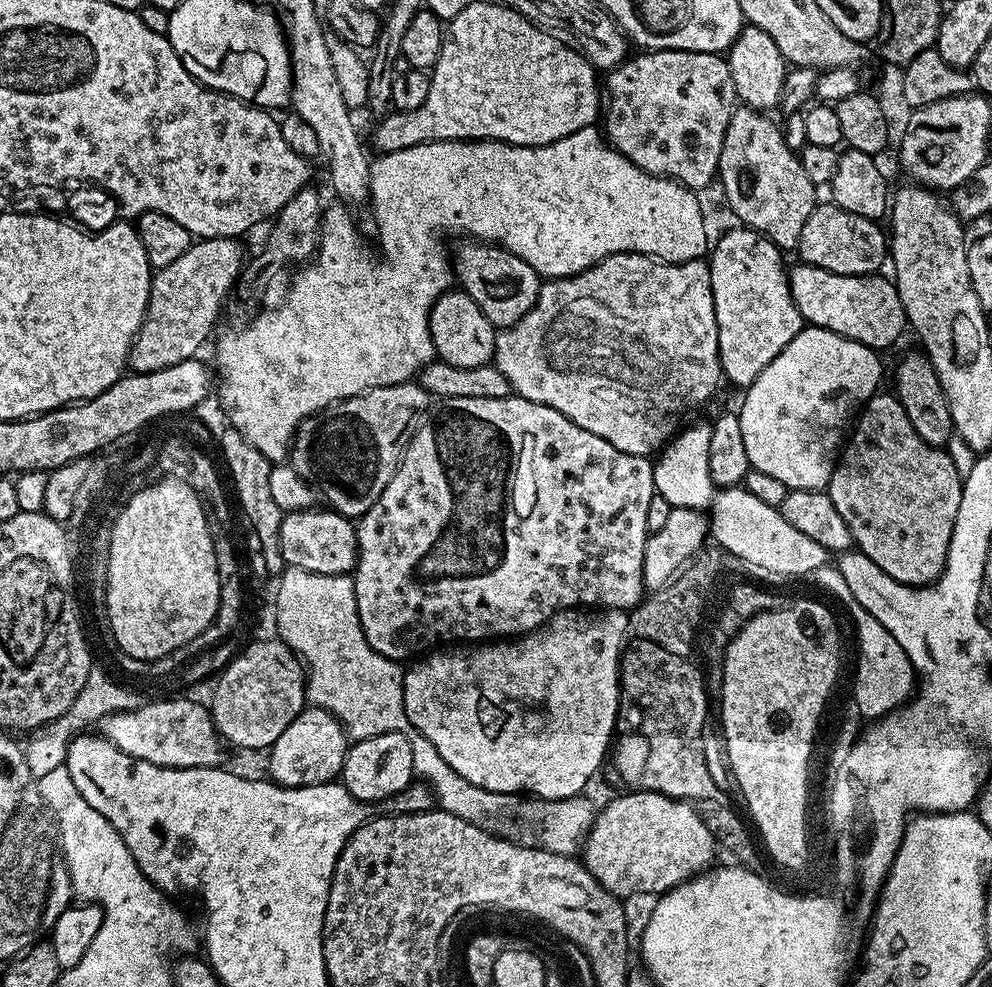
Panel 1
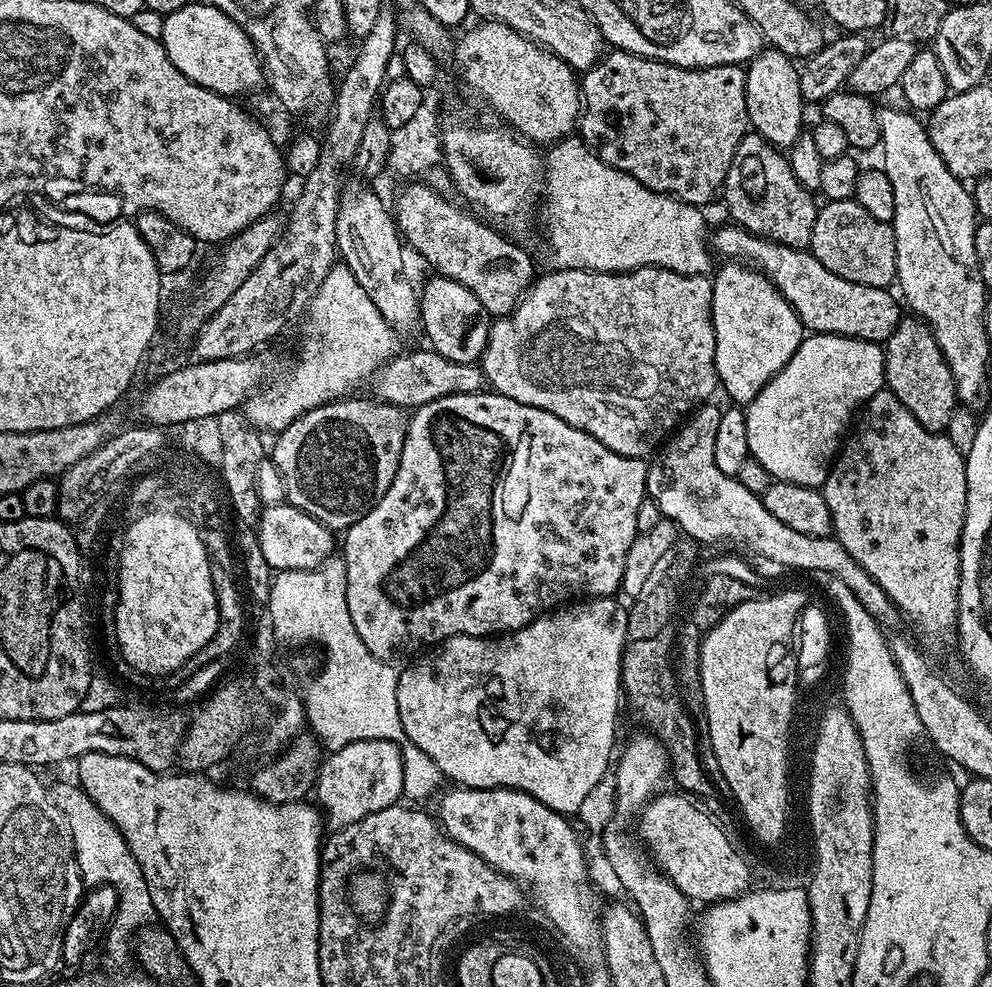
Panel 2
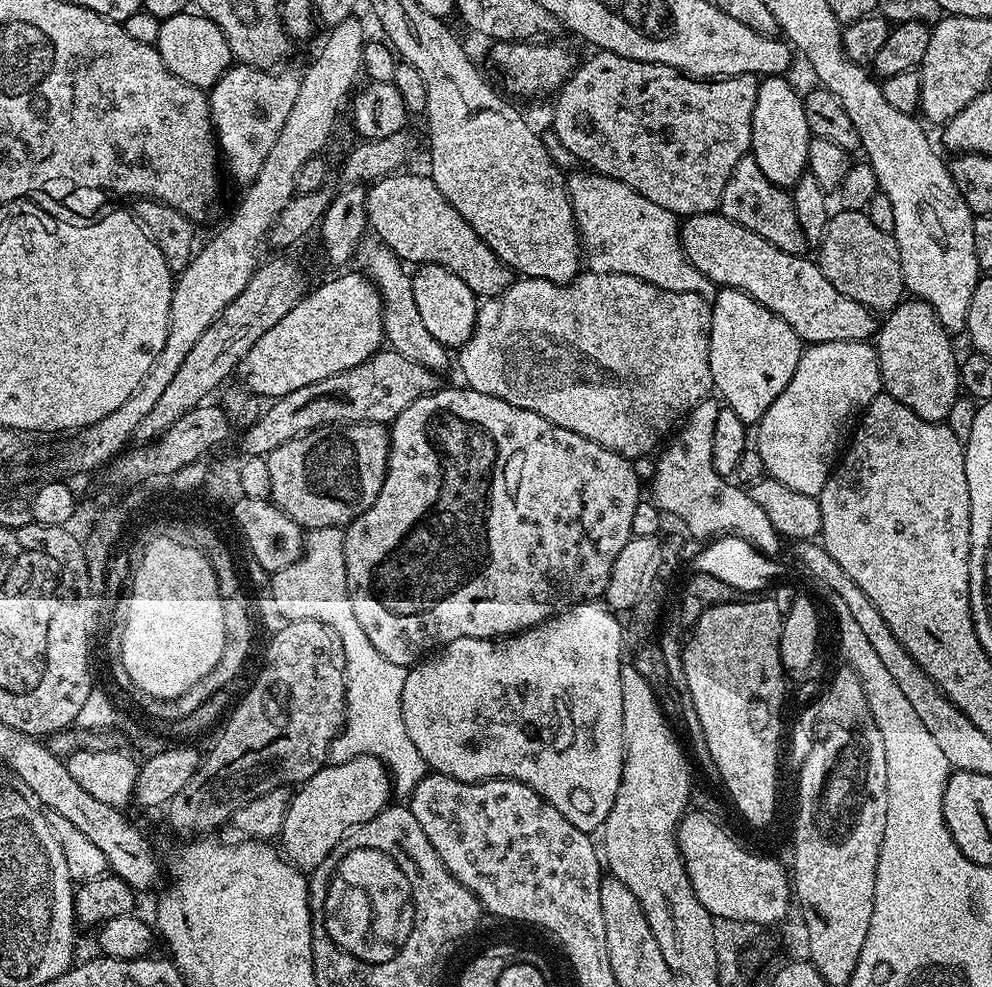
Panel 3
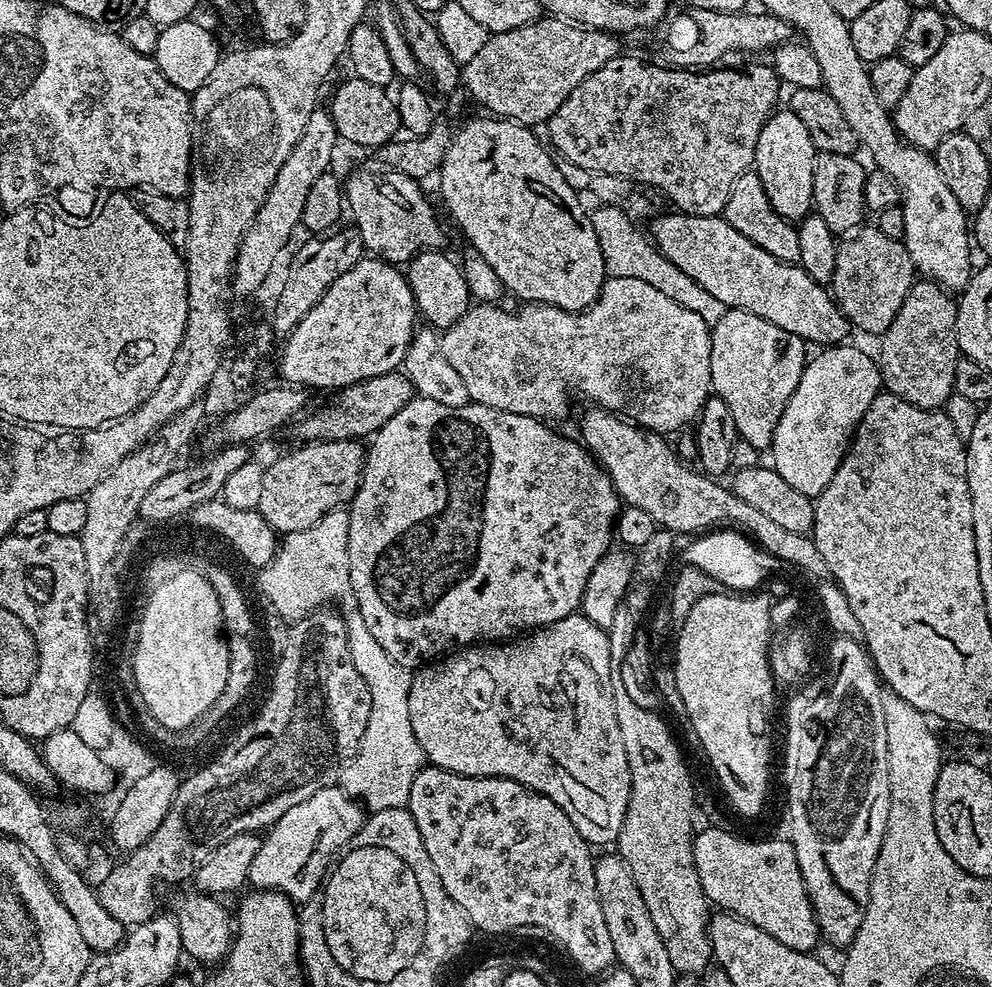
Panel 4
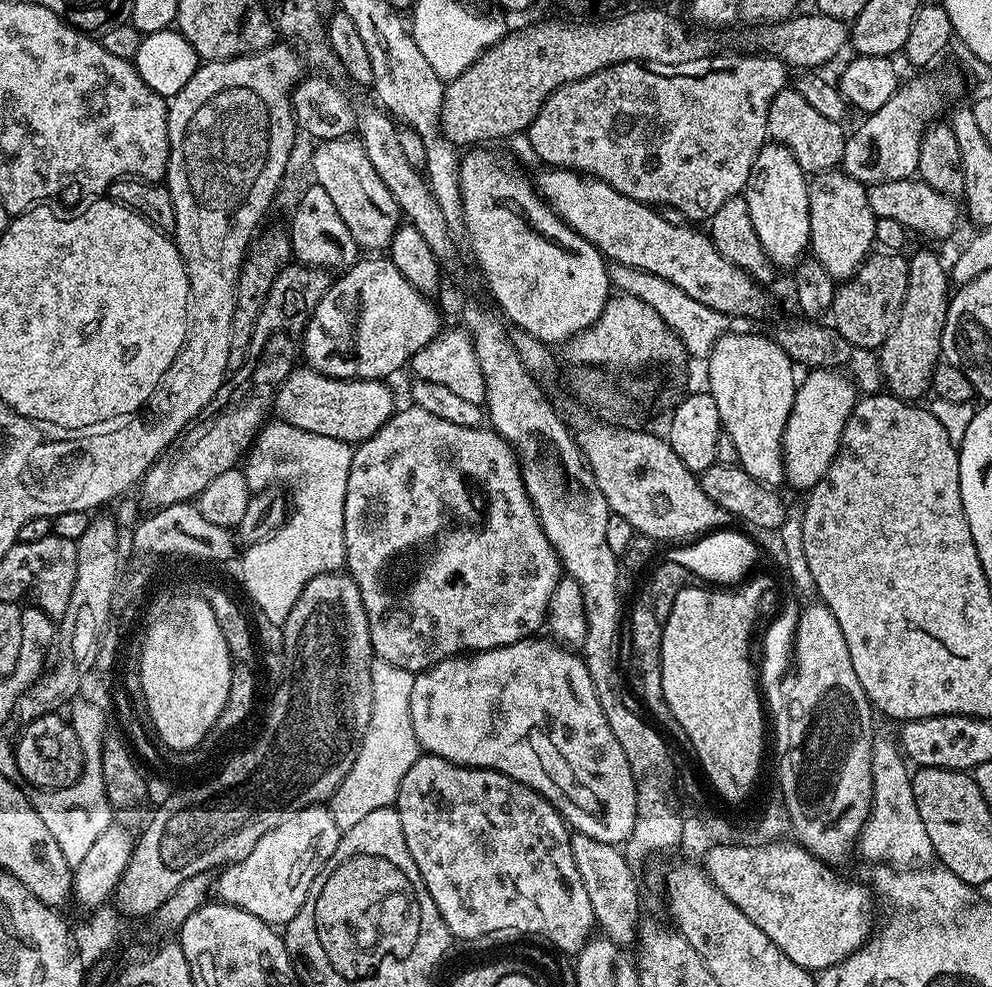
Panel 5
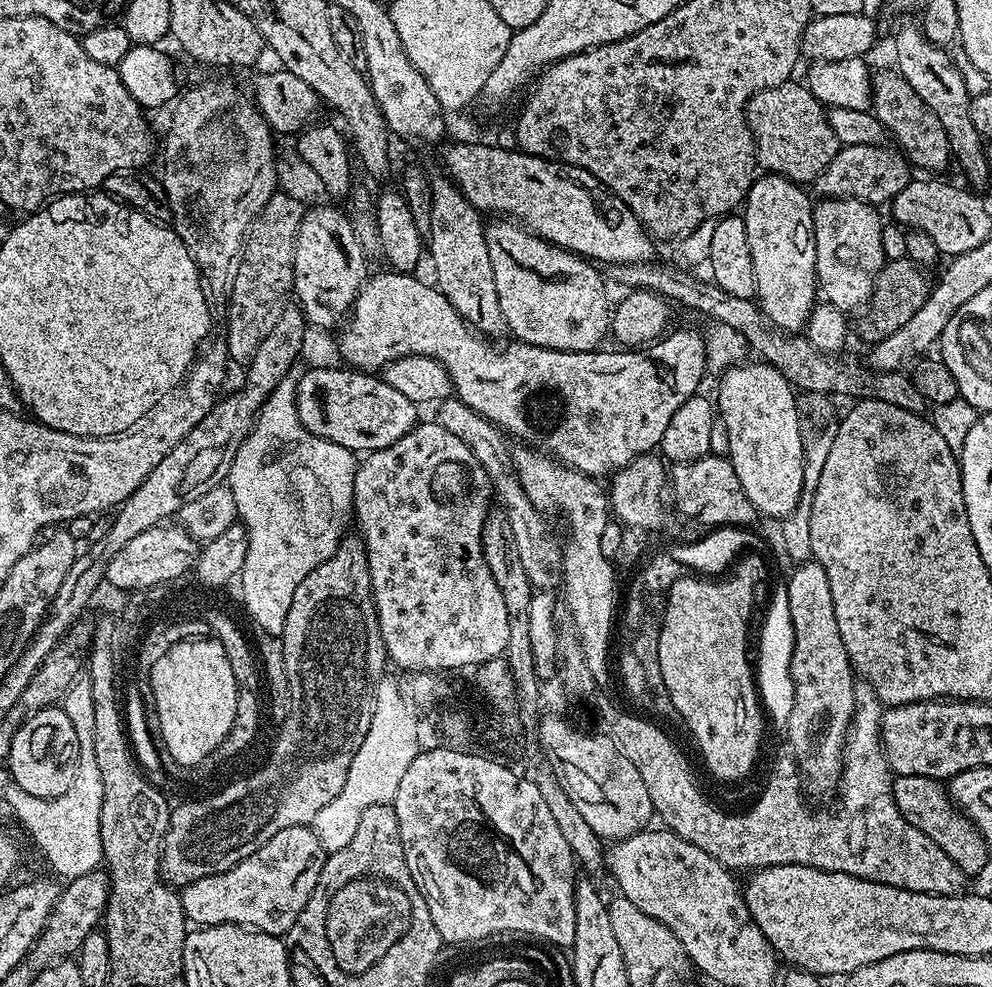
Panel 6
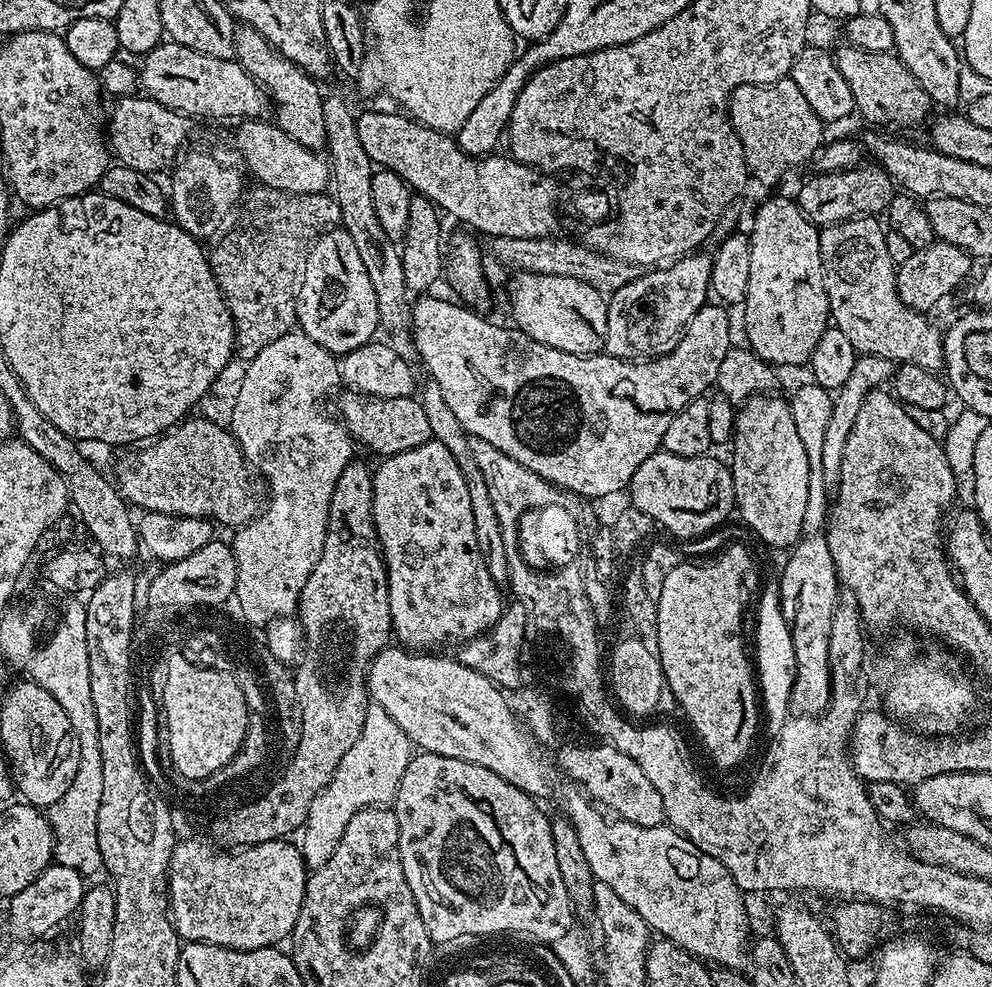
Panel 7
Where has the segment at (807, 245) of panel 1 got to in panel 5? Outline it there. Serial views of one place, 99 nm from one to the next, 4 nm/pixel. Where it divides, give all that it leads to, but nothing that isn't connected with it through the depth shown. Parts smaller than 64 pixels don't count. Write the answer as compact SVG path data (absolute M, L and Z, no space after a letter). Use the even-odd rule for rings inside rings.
M887 250L869 255L853 276L837 287L830 313L831 327L855 348L879 349L898 322L907 285L908 262L903 255Z

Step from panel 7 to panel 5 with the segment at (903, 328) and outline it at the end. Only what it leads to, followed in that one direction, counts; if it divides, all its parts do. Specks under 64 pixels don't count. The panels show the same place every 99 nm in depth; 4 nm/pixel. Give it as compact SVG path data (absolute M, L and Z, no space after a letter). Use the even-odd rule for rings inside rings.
M842 170L817 172L808 186L811 255L822 262L833 280L850 279L868 259L876 244L876 216L870 210L868 189Z

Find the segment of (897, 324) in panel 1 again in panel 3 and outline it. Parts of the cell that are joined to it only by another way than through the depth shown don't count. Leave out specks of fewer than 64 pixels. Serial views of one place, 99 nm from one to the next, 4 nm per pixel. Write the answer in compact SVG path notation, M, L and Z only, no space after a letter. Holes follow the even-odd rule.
M719 211L701 212L698 216L687 217L680 225L680 248L686 254L686 258L694 265L700 273L706 278L710 278L712 283L720 288L737 288L746 294L750 294L750 298L754 298L762 306L766 306L766 310L770 310L774 314L778 314L778 318L782 318L794 330L794 334L800 336L801 341L807 342L809 345L825 344L826 342L850 342L851 340L871 341L878 331L878 320L873 312L866 306L862 306L858 302L854 302L852 298L846 298L846 294L838 294L838 290L834 290L834 286L830 286L830 282L826 282L826 274L822 274L819 263L815 259L808 260L807 255L795 256L794 254L786 254L782 250L778 250L778 246L774 246L770 242L766 242L766 238L762 238L758 234L754 234L754 230L750 230L746 226L742 226L738 222L734 222L730 218L726 218Z

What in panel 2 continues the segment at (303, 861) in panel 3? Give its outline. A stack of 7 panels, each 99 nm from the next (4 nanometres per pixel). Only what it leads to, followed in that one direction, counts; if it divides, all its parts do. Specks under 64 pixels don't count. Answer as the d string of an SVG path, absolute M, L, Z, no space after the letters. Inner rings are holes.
M389 740L350 742L321 763L314 785L315 803L322 809L329 829L357 824L378 810L386 810L404 795L400 745Z

